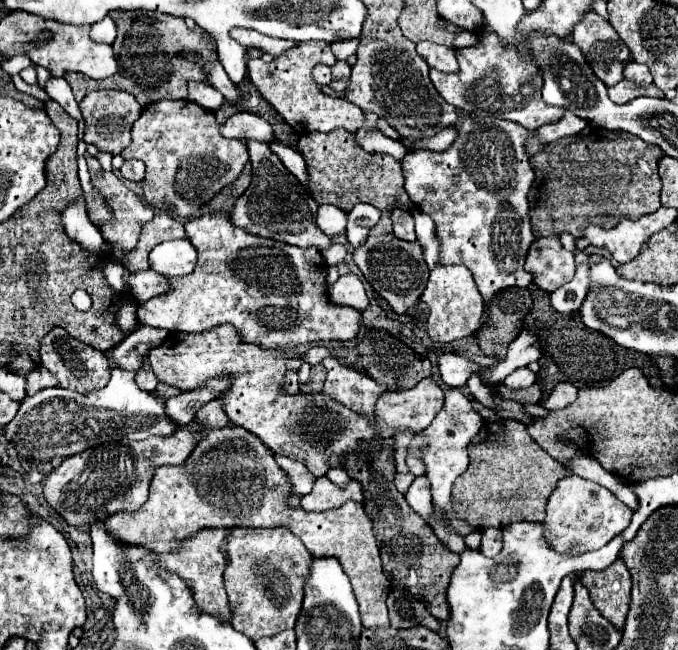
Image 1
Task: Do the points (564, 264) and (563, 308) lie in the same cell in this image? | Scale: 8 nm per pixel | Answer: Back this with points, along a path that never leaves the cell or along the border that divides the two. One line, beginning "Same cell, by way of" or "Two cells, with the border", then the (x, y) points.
Two cells, with the border (550, 293), (558, 290), (561, 286), (567, 284), (574, 277), (577, 268), (577, 263)

